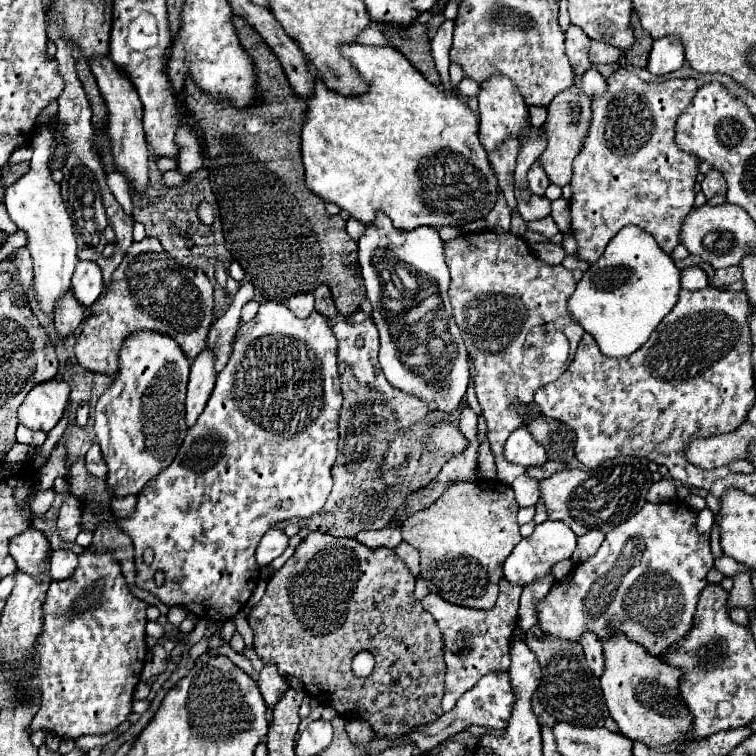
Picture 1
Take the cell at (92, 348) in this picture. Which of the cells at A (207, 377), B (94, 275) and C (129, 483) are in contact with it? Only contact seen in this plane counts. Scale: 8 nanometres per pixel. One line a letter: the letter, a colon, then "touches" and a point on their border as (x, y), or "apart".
A: touches (198, 353)
B: touches (97, 299)
C: touches (153, 331)

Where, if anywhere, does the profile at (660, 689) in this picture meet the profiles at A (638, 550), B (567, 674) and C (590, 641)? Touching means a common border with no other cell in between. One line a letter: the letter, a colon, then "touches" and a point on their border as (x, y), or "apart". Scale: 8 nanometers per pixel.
A: touches (632, 642)
B: touches (603, 697)
C: touches (602, 658)

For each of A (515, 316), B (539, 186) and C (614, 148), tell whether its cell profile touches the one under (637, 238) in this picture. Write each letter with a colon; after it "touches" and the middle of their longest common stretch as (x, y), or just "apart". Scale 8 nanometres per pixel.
A: touches (571, 314)
B: apart
C: touches (637, 227)

